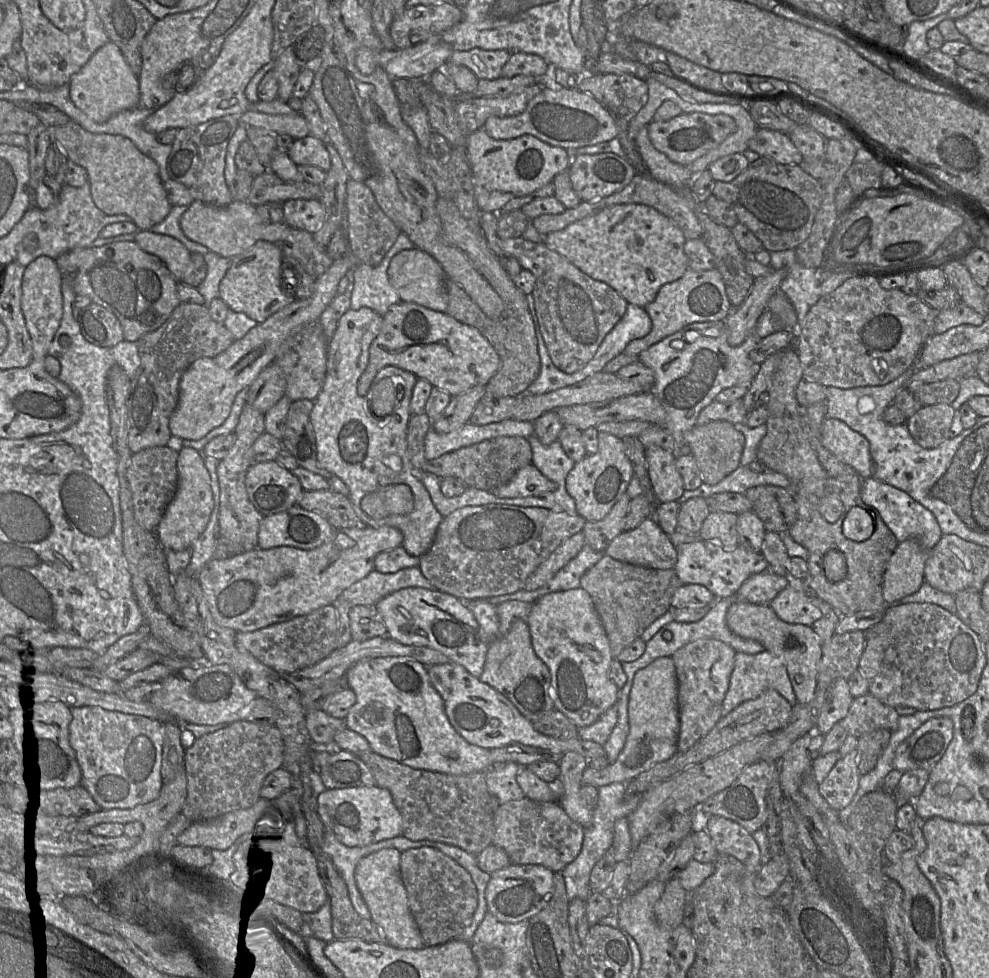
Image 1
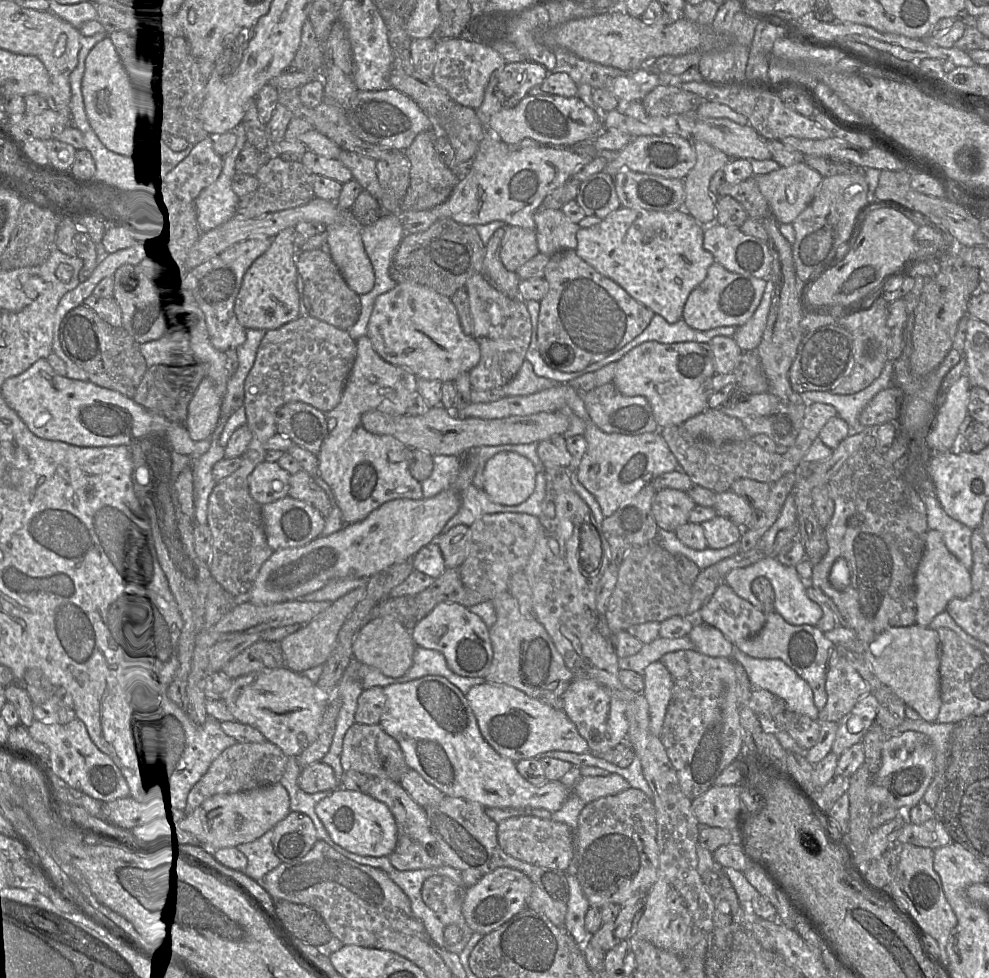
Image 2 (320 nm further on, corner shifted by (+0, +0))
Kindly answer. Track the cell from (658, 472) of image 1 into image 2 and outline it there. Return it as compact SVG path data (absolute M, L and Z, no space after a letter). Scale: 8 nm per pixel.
M666 488L655 492L652 514L659 529L674 532L688 522L695 506L687 492Z

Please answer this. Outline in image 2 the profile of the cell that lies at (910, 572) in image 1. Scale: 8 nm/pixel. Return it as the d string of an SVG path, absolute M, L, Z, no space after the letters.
M936 530L927 532L925 550L916 571L915 586L916 624L927 628L936 615L946 611L952 599L964 599L972 592L969 570L949 552L941 533Z

